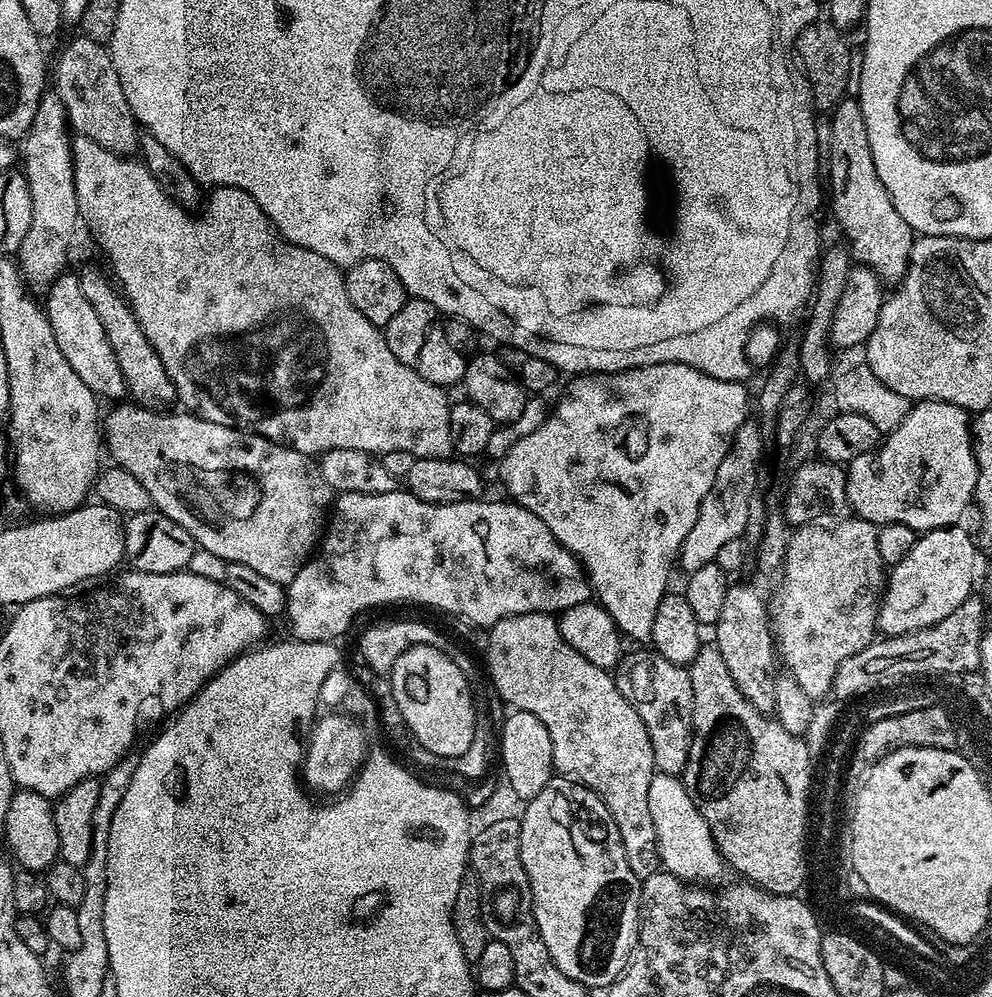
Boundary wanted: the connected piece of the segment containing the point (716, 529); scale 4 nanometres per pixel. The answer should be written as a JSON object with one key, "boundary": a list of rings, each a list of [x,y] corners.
{"boundary":[[[752,418],[745,420],[744,425],[733,434],[732,445],[726,458],[722,458],[722,466],[718,466],[714,485],[699,506],[699,514],[695,519],[694,528],[684,539],[678,564],[679,567],[681,564],[685,573],[713,563],[718,550],[722,546],[726,546],[726,542],[741,539],[744,535],[747,502],[750,499],[750,494],[754,493],[756,472],[762,468],[760,459],[764,456],[764,436],[760,433],[760,428],[754,420]]]}

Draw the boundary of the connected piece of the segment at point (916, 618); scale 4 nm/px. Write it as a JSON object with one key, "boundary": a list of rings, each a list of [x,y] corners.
{"boundary":[[[959,525],[923,533],[902,562],[893,565],[880,602],[878,628],[884,636],[901,636],[942,622],[973,593],[976,548]]]}

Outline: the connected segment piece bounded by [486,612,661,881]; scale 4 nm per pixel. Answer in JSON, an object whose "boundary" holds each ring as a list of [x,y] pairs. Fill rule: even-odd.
{"boundary":[[[531,612],[530,614],[522,614],[521,616],[507,616],[487,629],[486,636],[488,636],[488,672],[492,675],[492,684],[500,691],[501,698],[506,703],[512,704],[508,706],[511,706],[515,711],[534,714],[538,718],[538,722],[542,722],[542,726],[546,726],[546,734],[550,734],[550,742],[554,750],[554,758],[552,759],[553,769],[559,775],[567,776],[575,780],[578,784],[585,784],[611,810],[614,822],[618,826],[618,834],[624,843],[626,862],[630,862],[630,870],[634,870],[636,877],[643,881],[650,874],[654,874],[661,867],[657,852],[654,822],[651,821],[649,809],[649,785],[653,773],[656,772],[656,763],[654,762],[654,754],[652,753],[650,734],[646,734],[646,726],[642,726],[642,718],[638,718],[636,705],[631,704],[621,694],[615,679],[605,669],[594,666],[593,663],[588,662],[577,650],[571,648],[570,644],[566,642],[559,632],[557,617],[555,615],[547,612]]]}

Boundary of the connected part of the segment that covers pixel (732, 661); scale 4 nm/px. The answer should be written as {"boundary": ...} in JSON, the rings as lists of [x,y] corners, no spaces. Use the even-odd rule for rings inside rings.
{"boundary":[[[731,583],[726,592],[725,603],[722,605],[718,622],[714,625],[714,632],[716,632],[714,646],[725,659],[726,668],[743,696],[759,712],[773,713],[778,658],[767,602],[765,604],[761,594],[754,587]]]}

